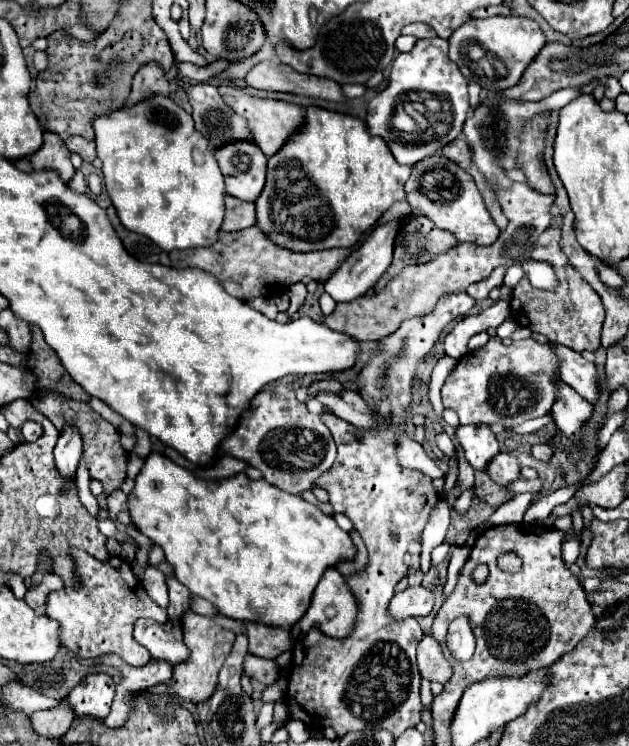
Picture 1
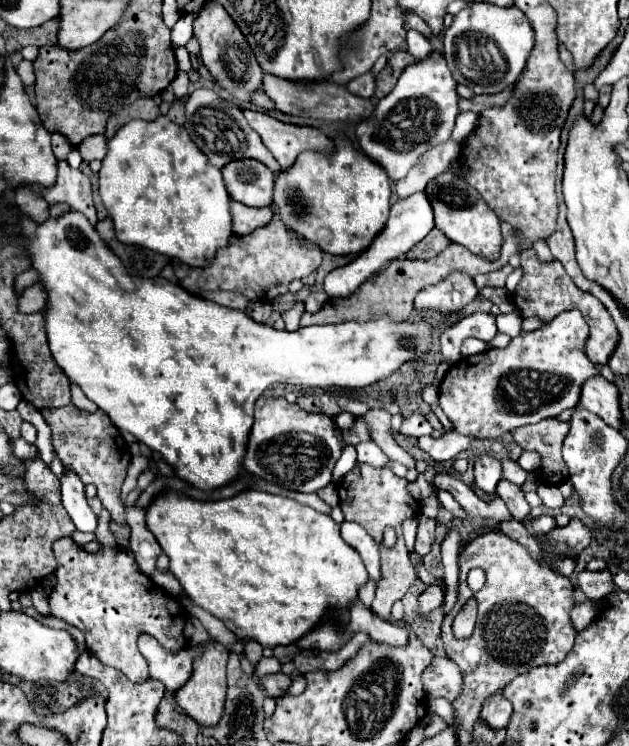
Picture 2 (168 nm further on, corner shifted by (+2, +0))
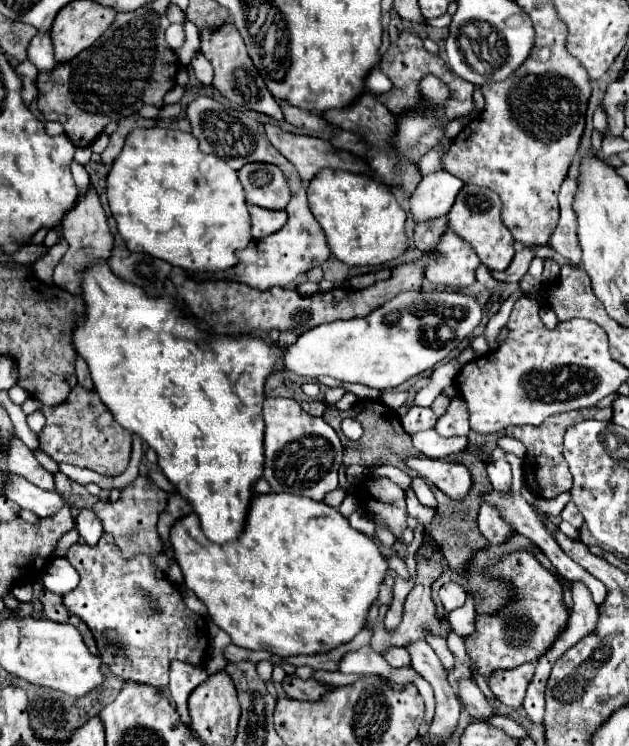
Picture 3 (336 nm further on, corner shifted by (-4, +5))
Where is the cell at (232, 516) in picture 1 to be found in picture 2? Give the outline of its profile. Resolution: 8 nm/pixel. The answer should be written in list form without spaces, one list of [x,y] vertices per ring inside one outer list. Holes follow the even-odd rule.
[[[244,490],[234,498],[198,502],[180,494],[158,496],[146,512],[150,532],[170,558],[170,572],[182,584],[186,596],[220,618],[238,640],[254,640],[264,648],[290,646],[320,622],[334,620],[340,628],[348,624],[348,608],[358,598],[368,572],[360,554],[340,536],[340,526],[328,516],[296,500]]]

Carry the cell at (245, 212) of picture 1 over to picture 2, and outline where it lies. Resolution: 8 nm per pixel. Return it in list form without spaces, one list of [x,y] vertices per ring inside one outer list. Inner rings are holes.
[[[230,202],[230,210],[232,210],[232,218],[234,218],[234,232],[238,236],[246,236],[250,232],[254,232],[256,228],[262,228],[266,224],[270,224],[274,210],[272,208],[250,208],[244,206],[240,202]]]

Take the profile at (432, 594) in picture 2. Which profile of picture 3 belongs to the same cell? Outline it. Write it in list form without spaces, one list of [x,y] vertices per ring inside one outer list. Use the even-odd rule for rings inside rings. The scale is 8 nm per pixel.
[[[446,583],[446,585],[440,587],[438,593],[440,593],[440,601],[442,601],[446,611],[452,611],[452,609],[464,605],[466,593],[464,593],[464,589],[458,583]]]

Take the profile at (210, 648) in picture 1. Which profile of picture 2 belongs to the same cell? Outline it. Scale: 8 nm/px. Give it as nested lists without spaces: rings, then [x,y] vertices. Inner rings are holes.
[[[206,642],[206,652],[194,662],[192,678],[176,692],[176,704],[200,726],[214,726],[222,718],[222,708],[226,700],[226,662],[228,650],[220,644]]]

